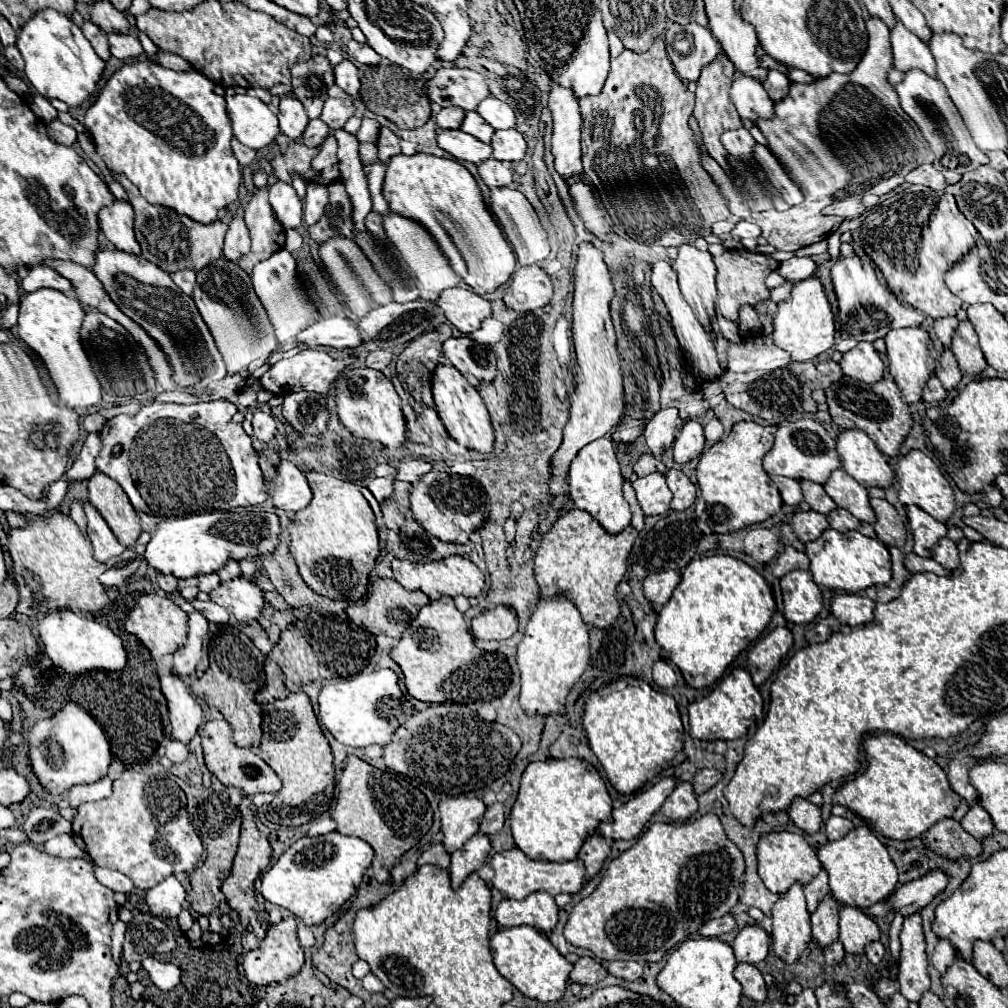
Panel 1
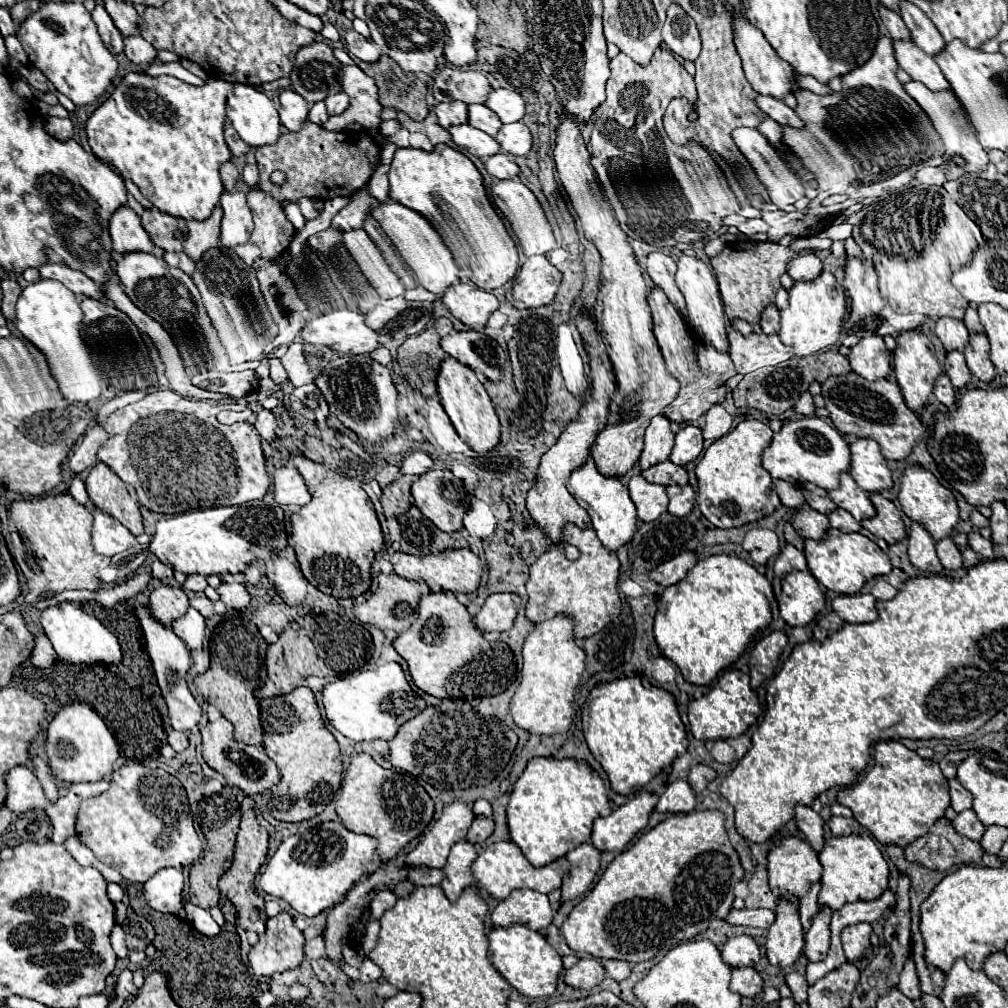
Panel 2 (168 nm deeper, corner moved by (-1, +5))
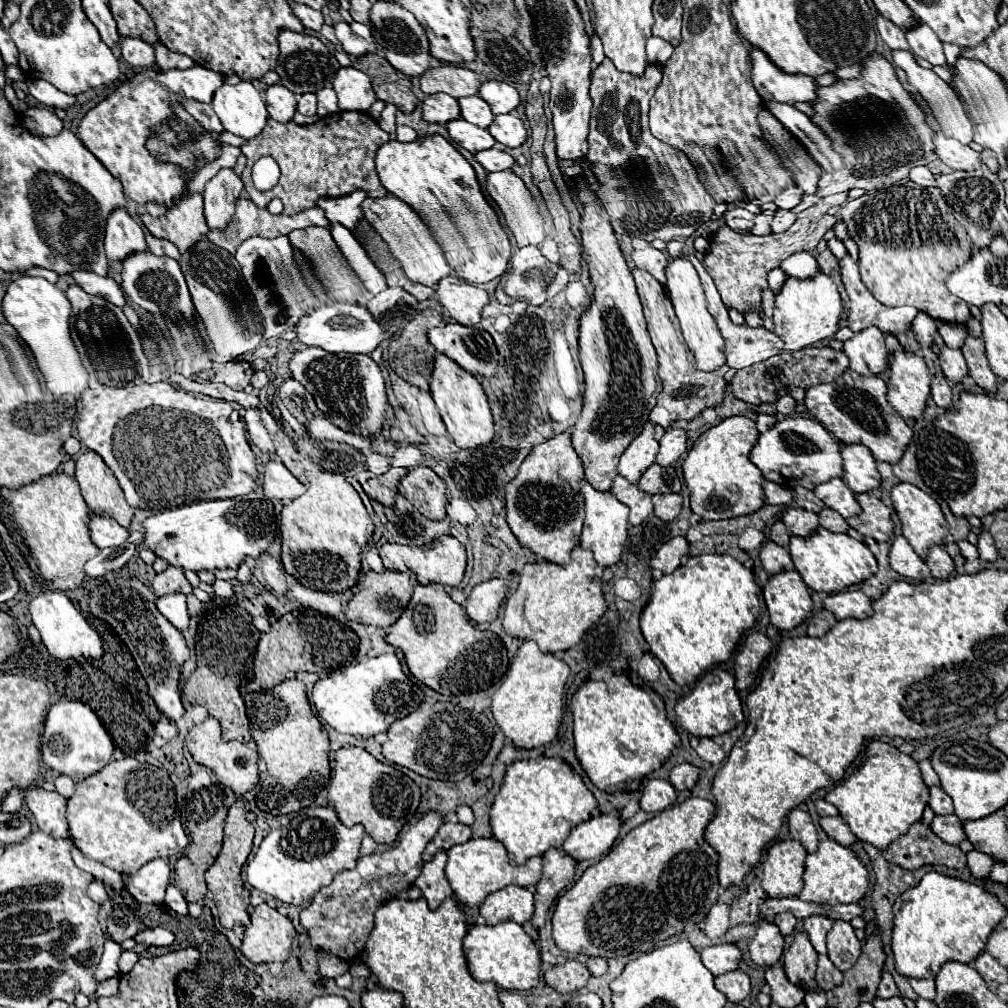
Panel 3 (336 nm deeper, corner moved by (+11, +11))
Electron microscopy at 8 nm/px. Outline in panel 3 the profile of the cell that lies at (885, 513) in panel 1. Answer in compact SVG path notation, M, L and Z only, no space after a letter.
M866 492L858 494L856 500L862 506L862 514L846 519L848 525L863 537L874 538L876 542L888 542L894 530L890 508L886 508L880 498Z

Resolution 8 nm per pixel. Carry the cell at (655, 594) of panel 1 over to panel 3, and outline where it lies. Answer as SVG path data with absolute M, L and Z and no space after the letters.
M684 536L668 540L650 560L650 568L660 570L662 574L672 574L678 566L682 556L688 554L688 540Z

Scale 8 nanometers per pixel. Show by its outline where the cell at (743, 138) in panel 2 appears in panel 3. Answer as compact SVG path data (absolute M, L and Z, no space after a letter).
M792 186L792 188L786 188L780 192L780 196L774 198L774 204L778 208L794 208L800 204L800 196L802 196L802 190L798 186Z

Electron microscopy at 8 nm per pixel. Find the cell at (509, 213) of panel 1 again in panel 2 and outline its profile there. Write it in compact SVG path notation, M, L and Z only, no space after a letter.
M512 178L510 180L496 180L492 184L492 200L500 208L500 212L508 218L508 222L510 222L516 238L520 240L520 246L522 246L526 256L548 254L550 250L556 248L552 226L546 220L546 214L544 214L540 202L536 200L536 196L532 194L532 190L528 186L524 186L520 180L512 180Z

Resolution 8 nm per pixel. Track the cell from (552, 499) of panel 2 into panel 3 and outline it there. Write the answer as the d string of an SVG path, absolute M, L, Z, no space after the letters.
M562 432L538 446L520 464L518 474L506 486L508 524L520 544L540 554L548 562L568 564L572 548L580 542L584 524L584 502L580 496L580 480L584 478L582 462L572 448L572 436Z

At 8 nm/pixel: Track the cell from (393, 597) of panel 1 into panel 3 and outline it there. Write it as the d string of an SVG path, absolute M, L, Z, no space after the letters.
M366 572L364 580L356 586L356 592L352 596L352 600L346 606L346 618L354 620L354 622L362 622L368 626L376 626L376 628L386 628L390 624L394 624L400 614L406 610L412 590L416 586L416 574L414 572Z

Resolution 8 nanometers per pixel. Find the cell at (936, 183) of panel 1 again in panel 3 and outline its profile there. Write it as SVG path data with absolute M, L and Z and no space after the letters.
M914 166L910 170L910 180L920 186L934 186L934 176L926 166Z

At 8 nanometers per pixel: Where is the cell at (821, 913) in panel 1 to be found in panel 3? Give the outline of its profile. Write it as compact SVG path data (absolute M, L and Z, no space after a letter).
M804 930L796 932L794 942L784 954L784 970L790 982L806 990L816 990L816 984L814 984L816 962L818 962L818 952L812 948L808 934Z

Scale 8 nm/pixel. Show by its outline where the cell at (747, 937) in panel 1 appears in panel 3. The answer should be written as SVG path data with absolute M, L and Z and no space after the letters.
M732 942L704 948L704 950L700 952L700 956L702 956L704 966L706 966L714 976L720 976L720 974L724 974L724 972L736 970L738 964L740 964L740 960L742 960L740 948L738 948L736 944L732 944Z

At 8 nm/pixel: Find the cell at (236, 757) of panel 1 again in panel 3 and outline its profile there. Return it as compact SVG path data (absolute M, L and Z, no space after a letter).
M208 716L202 724L194 726L188 736L186 736L186 748L188 752L192 754L192 758L198 762L198 764L204 764L208 768L214 770L216 778L234 790L236 796L242 796L246 794L248 790L252 790L256 784L258 784L258 752L248 746L248 744L242 744L238 740L230 740L230 742L224 742L222 736L220 736L220 724L216 718Z

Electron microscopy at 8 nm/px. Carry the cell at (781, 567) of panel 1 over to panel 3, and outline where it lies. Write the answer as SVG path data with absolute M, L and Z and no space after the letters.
M766 542L760 550L760 562L768 574L778 574L784 570L794 570L790 552L776 542Z

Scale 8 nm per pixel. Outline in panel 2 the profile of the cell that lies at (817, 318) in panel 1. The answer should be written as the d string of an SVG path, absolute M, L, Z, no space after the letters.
M824 270L812 282L796 282L788 294L790 306L780 312L782 316L782 328L778 334L780 340L786 346L792 346L796 356L810 356L836 344L846 316L846 294L844 288L836 282L836 278L828 270Z

